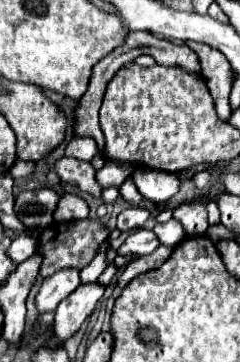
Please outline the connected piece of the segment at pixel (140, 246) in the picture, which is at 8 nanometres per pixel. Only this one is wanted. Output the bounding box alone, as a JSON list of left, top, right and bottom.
[116,230,153,256]

